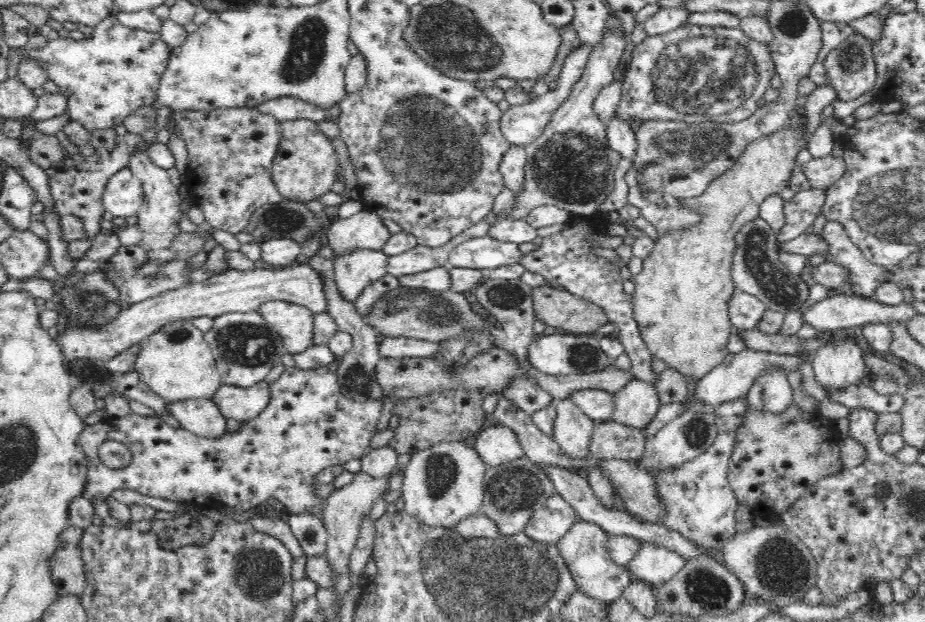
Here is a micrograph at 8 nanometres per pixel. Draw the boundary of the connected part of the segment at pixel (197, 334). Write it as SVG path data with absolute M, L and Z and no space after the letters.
M176 320L165 325L140 343L142 350L138 352L134 368L154 392L169 402L192 398L213 400L223 384L222 377L205 335L188 320Z

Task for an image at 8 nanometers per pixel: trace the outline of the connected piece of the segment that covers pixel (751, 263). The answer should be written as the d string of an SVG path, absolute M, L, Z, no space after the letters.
M756 218L736 234L737 247L732 262L732 280L736 292L757 296L761 302L772 308L780 306L784 315L798 311L808 298L808 285L800 277L788 272L785 264L779 262L776 242L777 233L764 220Z

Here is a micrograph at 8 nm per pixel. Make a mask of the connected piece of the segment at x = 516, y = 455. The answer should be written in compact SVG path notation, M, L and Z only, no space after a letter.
M500 424L482 429L471 439L471 444L488 467L500 466L525 456L518 435Z

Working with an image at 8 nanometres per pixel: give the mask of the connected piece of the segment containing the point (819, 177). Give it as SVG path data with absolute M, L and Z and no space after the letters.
M832 155L826 158L814 158L804 163L803 172L812 189L824 191L831 189L838 180L843 178L846 163L843 157Z

